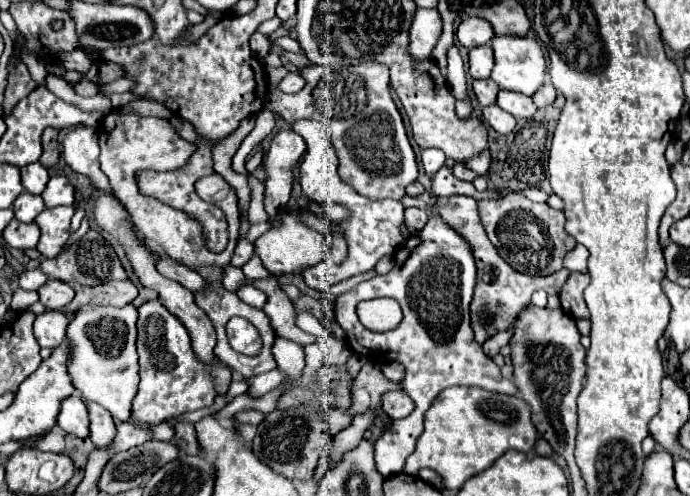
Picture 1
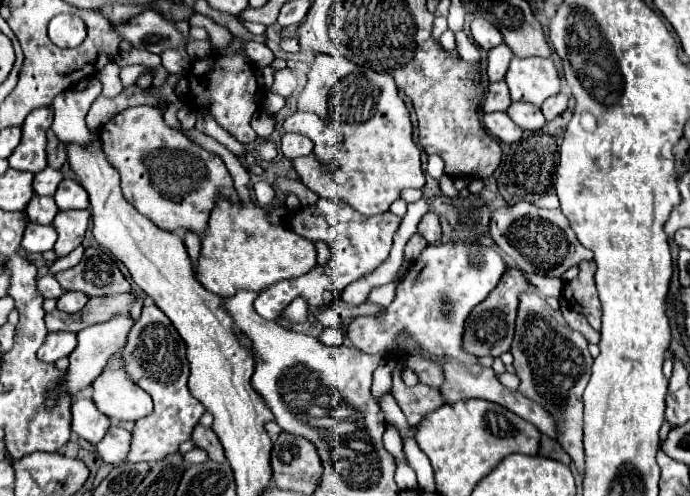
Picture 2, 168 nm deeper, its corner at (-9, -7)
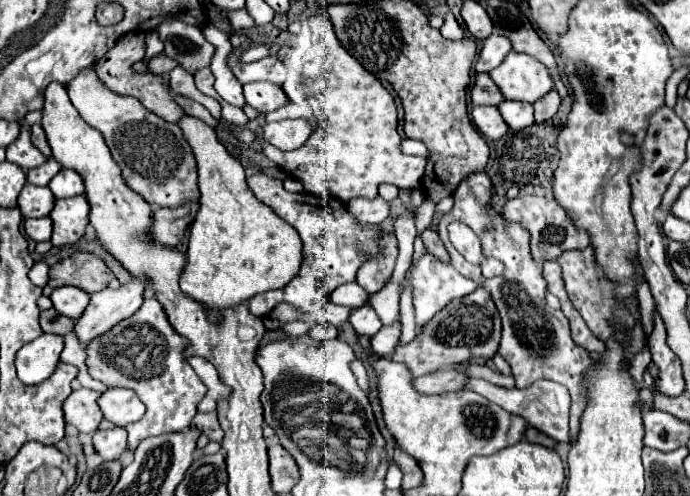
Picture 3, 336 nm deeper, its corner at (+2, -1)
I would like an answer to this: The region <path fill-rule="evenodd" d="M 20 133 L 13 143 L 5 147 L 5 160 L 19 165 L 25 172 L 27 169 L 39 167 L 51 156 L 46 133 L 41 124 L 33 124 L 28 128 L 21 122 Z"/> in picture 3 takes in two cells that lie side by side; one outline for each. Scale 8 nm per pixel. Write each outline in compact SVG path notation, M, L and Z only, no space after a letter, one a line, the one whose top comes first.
M21 122L20 133L13 143L5 147L5 160L19 165L25 172L27 169L39 167L47 158L34 147L31 141L31 128Z
M33 124L31 126L31 141L44 157L49 158L51 156L51 147L48 145L46 133L41 124Z

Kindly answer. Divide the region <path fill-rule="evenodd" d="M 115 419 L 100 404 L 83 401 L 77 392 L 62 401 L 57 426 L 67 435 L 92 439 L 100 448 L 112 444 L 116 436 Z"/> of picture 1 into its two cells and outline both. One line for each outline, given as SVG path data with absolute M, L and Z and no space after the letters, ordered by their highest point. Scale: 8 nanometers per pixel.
M77 392L62 401L57 426L60 426L64 432L67 432L67 435L87 438L89 437L89 425L89 414L85 401Z
M91 400L85 401L85 404L90 422L89 438L98 448L112 444L117 434L116 420L100 404L91 402Z

